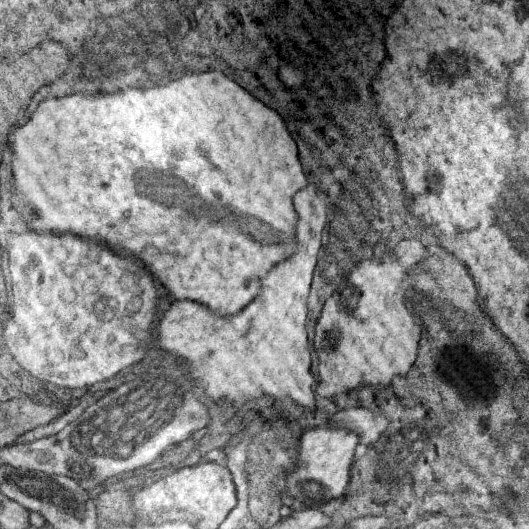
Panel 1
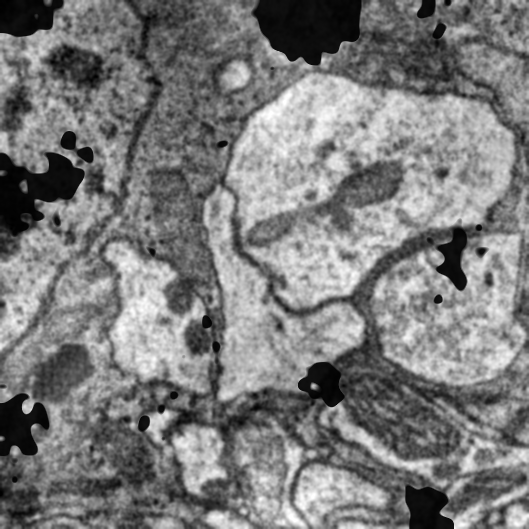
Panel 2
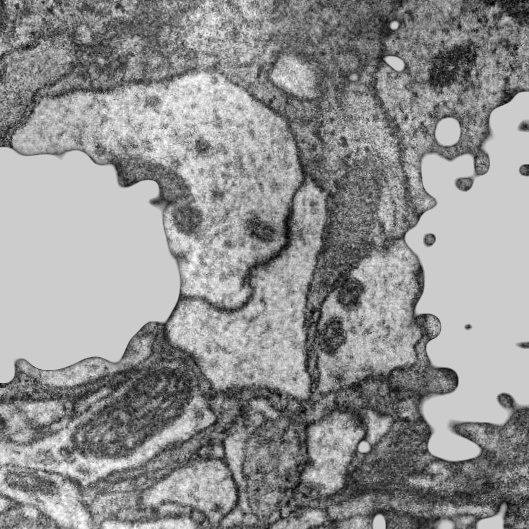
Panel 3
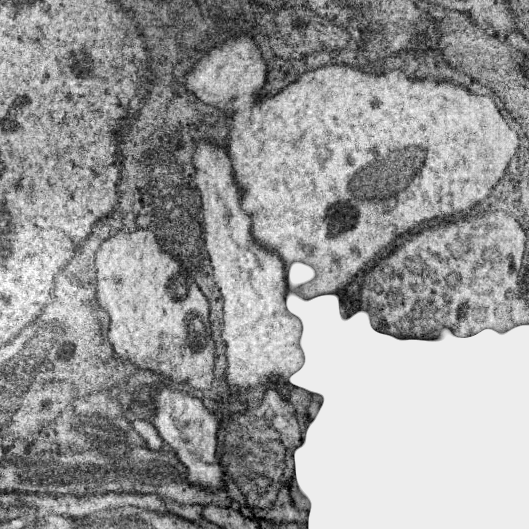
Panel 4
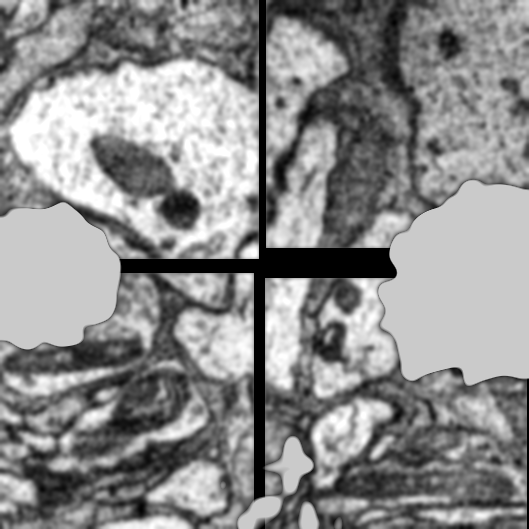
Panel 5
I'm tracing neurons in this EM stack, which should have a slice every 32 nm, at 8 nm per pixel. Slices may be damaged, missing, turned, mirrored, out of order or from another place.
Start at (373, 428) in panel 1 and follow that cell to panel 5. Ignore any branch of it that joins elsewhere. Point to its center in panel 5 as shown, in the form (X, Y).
(378, 449)

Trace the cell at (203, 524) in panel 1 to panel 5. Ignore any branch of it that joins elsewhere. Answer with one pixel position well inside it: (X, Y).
(198, 489)

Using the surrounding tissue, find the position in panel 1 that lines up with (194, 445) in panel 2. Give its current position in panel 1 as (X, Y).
(334, 445)

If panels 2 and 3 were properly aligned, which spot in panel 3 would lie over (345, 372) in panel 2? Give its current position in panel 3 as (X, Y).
(183, 372)

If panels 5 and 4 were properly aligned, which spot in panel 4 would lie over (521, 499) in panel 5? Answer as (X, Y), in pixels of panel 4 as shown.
(4, 486)

